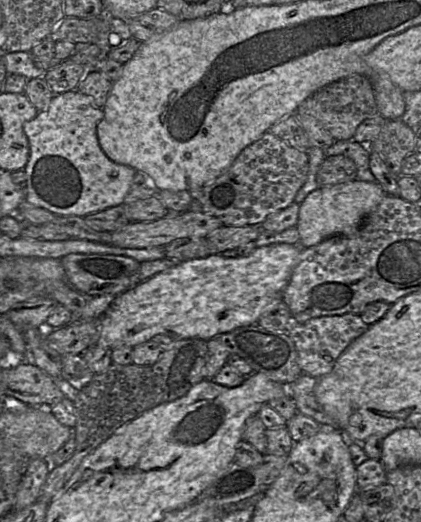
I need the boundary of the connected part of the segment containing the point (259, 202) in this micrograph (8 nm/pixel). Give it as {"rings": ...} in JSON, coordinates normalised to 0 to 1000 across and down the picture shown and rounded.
{"rings":[[[637,251],[580,284],[539,326],[485,356],[480,406],[518,416],[534,433],[620,433],[641,410],[701,387],[732,328],[729,287],[696,282]]]}

